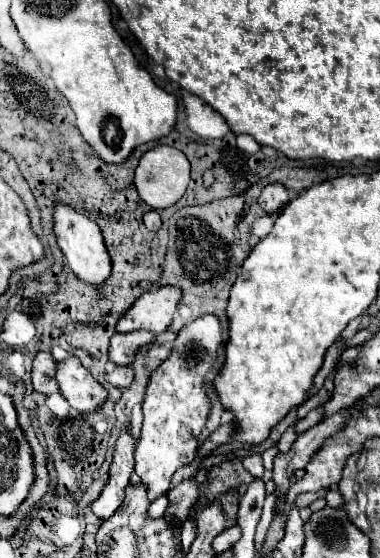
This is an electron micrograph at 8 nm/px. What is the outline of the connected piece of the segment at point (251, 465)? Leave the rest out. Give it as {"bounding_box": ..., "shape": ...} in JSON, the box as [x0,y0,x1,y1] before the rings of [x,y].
{"bounding_box":[243,454,263,478],"shape":[[[251,454],[247,458],[243,458],[243,466],[249,474],[253,474],[255,478],[261,478],[263,476],[263,460],[261,460],[261,454]]]}

